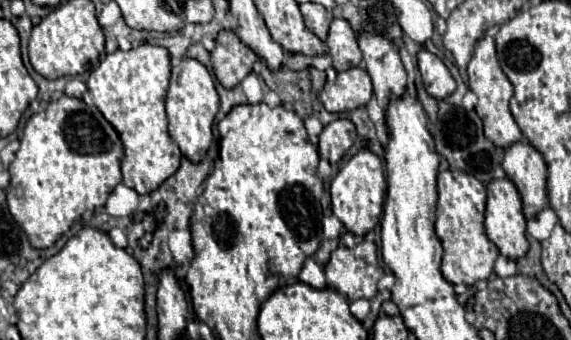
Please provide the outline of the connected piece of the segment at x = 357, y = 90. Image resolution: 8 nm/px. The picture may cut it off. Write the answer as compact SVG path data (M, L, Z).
M350 68L336 76L336 82L326 82L320 100L328 112L346 112L366 106L372 98L372 80L366 70Z

